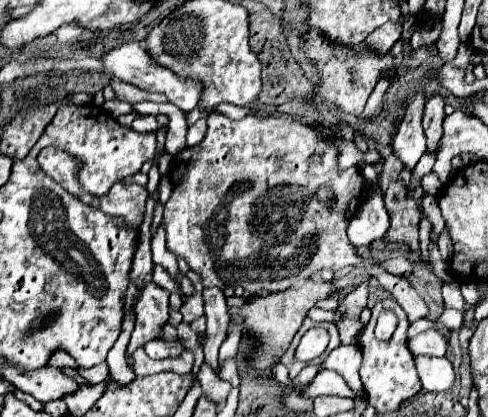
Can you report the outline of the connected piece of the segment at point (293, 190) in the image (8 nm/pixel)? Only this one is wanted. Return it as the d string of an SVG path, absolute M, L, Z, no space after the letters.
M211 111L207 115L207 133L205 133L203 141L195 147L185 147L183 151L179 151L173 157L169 177L173 183L173 193L171 193L169 201L165 203L165 211L163 211L163 229L167 231L167 249L171 253L175 253L177 257L183 257L189 263L189 267L203 277L205 287L219 287L219 289L243 287L245 293L267 293L267 291L273 293L273 291L285 291L291 285L313 277L313 273L317 273L319 269L335 271L335 269L359 263L355 247L349 243L345 229L347 229L349 219L355 215L355 211L367 197L369 185L363 181L361 171L357 167L351 167L351 169L339 173L337 171L337 147L327 145L321 139L321 135L313 133L313 129L305 127L299 121L291 121L285 117L259 119L255 115L247 115L239 121L235 121L219 111Z

